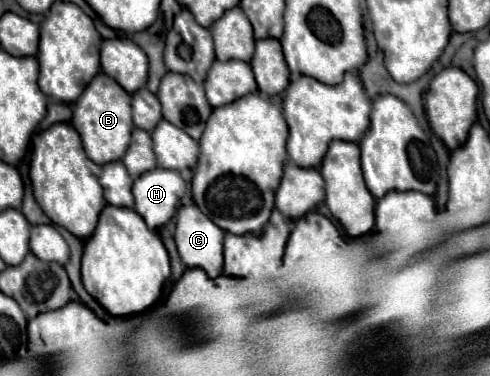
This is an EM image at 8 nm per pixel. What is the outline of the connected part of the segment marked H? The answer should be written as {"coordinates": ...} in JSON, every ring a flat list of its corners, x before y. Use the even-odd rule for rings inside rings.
{"coordinates":[[156,167,134,181,132,193,136,199,134,211,148,223,148,229,158,229,176,213,180,197,186,193,186,183,178,171]]}

